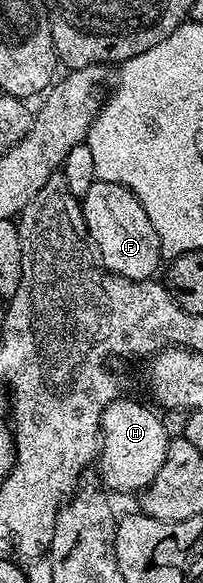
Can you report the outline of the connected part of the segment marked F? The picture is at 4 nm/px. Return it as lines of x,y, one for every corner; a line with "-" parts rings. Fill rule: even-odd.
96,181
81,200
83,219
87,225
87,237
99,249
98,261
108,274
116,274
131,282
145,282
156,277
159,262
164,261
161,240
153,220
145,216
145,208
133,196
133,192
121,184

